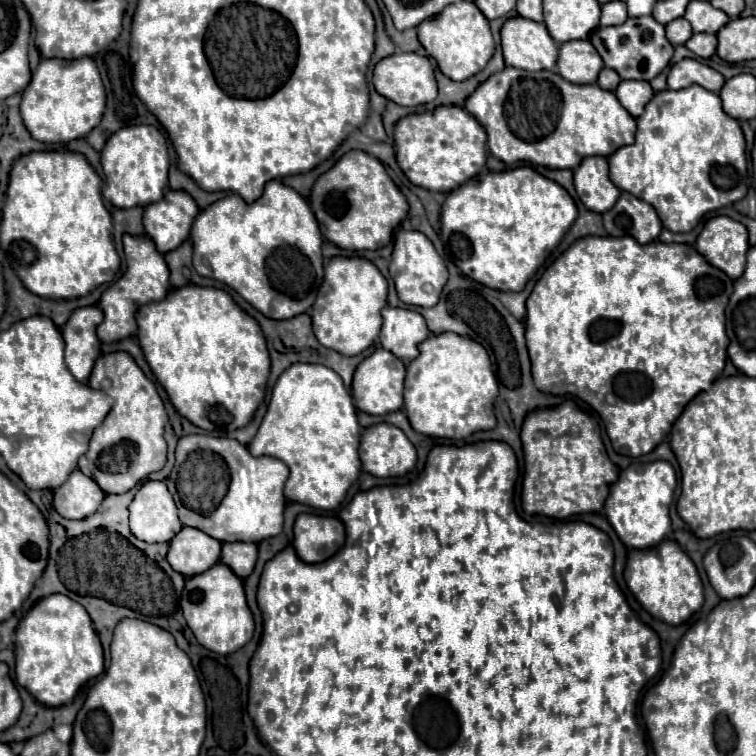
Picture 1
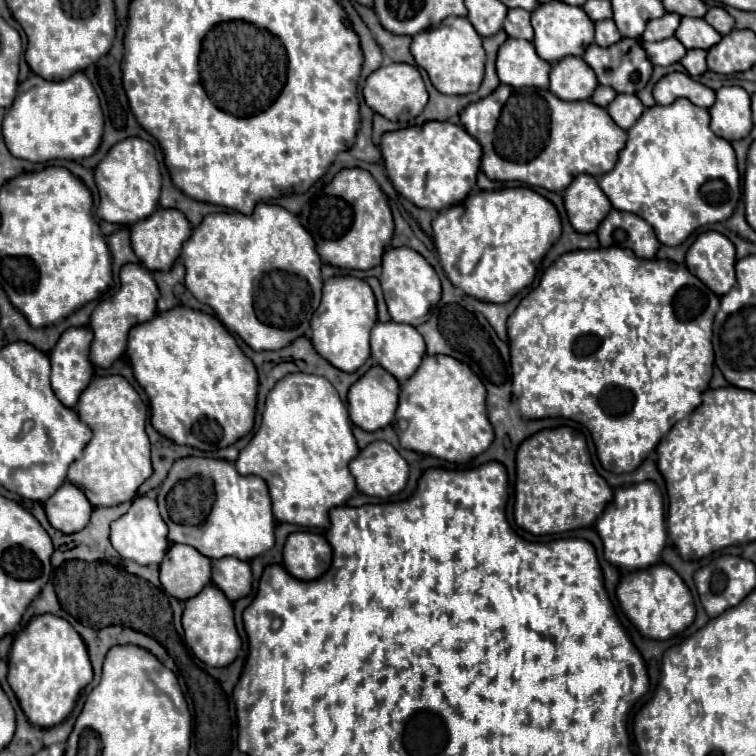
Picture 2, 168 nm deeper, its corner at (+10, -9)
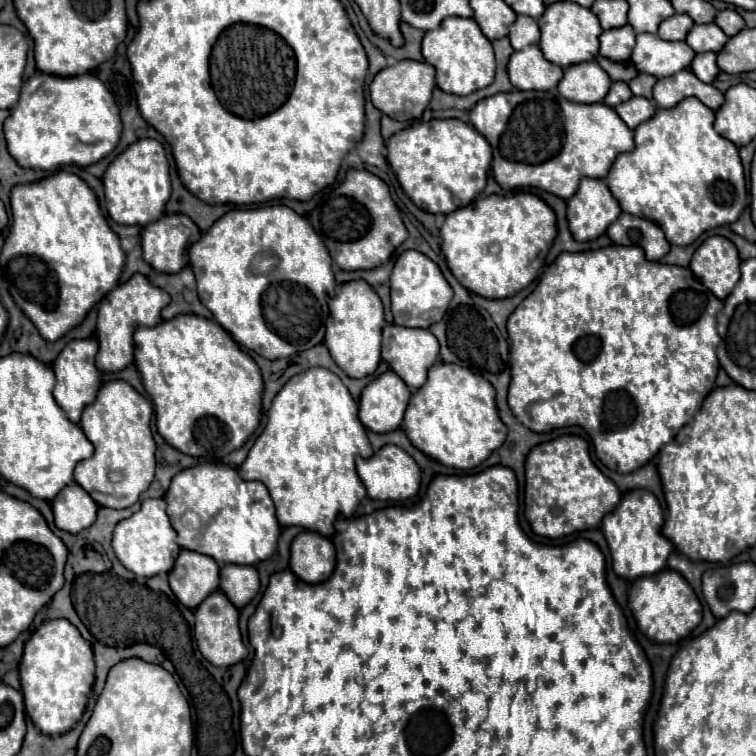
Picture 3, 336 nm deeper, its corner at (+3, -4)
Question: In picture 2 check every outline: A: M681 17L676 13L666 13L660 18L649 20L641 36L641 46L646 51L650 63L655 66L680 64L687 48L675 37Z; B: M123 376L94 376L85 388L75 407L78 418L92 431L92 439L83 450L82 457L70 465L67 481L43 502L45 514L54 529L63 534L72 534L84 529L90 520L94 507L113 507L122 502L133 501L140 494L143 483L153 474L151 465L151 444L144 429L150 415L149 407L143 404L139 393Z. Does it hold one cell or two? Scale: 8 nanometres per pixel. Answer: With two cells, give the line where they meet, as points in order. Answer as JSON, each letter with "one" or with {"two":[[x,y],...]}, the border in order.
{"A":{"two":[[674,37],[667,37],[657,41],[640,40]]},"B":{"two":[[66,481],[73,483],[87,500],[95,506]]}}

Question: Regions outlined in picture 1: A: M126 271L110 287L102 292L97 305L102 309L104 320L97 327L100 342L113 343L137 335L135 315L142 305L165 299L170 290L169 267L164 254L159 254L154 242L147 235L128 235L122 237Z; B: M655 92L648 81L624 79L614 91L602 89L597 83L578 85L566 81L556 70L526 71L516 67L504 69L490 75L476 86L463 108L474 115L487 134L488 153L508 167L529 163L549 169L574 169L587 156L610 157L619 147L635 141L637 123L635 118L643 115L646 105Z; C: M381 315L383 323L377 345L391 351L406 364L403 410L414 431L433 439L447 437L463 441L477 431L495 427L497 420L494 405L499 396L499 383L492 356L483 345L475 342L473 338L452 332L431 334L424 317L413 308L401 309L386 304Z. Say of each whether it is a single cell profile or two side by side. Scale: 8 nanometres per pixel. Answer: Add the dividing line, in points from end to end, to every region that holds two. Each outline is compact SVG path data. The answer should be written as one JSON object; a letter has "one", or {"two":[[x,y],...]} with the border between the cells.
{"A":"one","B":{"two":[[613,91],[617,100],[635,117]]},"C":{"two":[[430,333],[417,347],[418,353],[406,364]]}}

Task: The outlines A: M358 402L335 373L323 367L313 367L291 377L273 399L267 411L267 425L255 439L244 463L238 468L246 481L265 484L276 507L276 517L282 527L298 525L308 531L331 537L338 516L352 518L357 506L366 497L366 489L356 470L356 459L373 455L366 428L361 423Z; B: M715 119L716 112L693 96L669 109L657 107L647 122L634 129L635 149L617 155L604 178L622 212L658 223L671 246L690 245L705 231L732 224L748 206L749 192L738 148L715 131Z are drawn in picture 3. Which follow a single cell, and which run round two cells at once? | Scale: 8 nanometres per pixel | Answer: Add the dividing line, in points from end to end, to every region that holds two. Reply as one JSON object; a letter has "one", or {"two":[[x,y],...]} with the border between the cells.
{"A":"one","B":"one"}

